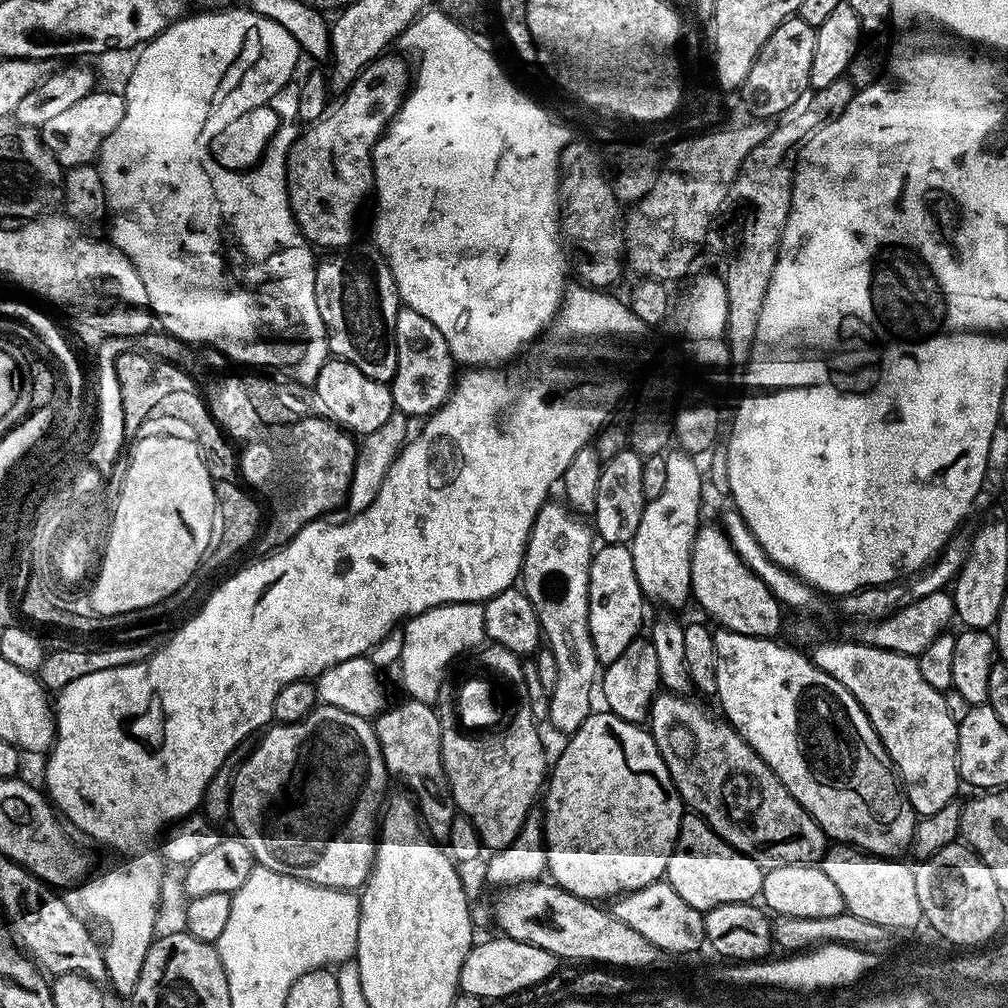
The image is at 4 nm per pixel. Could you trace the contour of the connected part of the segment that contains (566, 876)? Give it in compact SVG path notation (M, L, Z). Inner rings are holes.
M596 710L567 740L568 745L551 765L542 796L544 847L548 850L546 872L551 883L593 902L611 901L650 886L667 873L668 859L686 811L651 732L647 727L626 722L612 712Z

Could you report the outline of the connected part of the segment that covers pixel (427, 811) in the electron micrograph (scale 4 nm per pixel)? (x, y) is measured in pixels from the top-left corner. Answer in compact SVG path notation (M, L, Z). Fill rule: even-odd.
M404 698L401 704L385 707L375 717L376 737L382 750L384 764L389 773L400 775L407 795L416 805L417 813L433 841L447 841L451 826L458 816L458 809L446 778L442 762L442 738L440 737L440 714L433 705L423 704L421 700Z

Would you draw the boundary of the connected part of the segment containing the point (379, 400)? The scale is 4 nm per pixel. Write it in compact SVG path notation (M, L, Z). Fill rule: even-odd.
M330 358L324 363L322 370L318 370L314 391L316 391L316 400L320 403L319 411L329 421L336 420L332 422L360 438L378 430L378 426L386 423L394 411L392 390L385 381L370 378L362 374L358 366L339 358Z

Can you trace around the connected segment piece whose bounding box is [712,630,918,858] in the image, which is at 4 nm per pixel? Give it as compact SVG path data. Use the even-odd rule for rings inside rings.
M723 630L713 631L712 637L714 638L714 650L718 650L718 686L715 695L720 696L721 710L719 709L719 711L722 713L723 719L727 720L735 728L738 735L762 757L766 766L770 766L772 773L783 782L789 794L817 820L825 836L841 845L858 848L861 852L867 852L873 856L892 858L900 854L903 848L905 851L911 845L918 817L904 794L903 787L888 759L882 742L878 738L878 734L874 730L874 726L870 726L870 722L866 718L862 706L858 706L854 694L850 694L850 690L846 690L846 686L842 686L842 682L830 678L830 674L826 674L817 664L812 663L805 653L803 656L802 653L795 652L794 649L787 648L784 644L779 644L779 639L747 636L746 634Z

